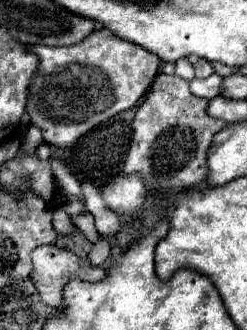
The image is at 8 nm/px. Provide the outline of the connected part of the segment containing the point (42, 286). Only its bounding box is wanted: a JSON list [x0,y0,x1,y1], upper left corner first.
[32,244,106,308]

